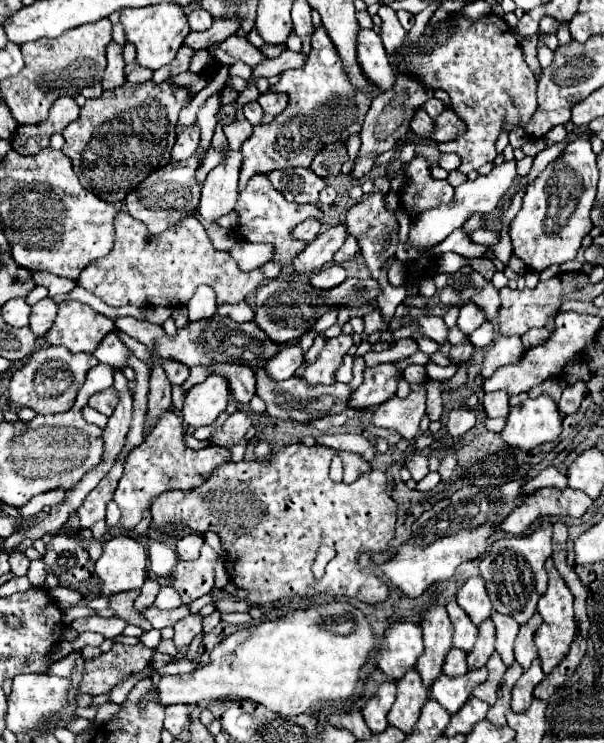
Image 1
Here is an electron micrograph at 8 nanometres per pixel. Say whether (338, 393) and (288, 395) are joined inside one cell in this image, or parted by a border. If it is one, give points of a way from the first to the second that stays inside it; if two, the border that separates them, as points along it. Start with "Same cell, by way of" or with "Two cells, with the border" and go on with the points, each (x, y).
Same cell, by way of (320, 390)

